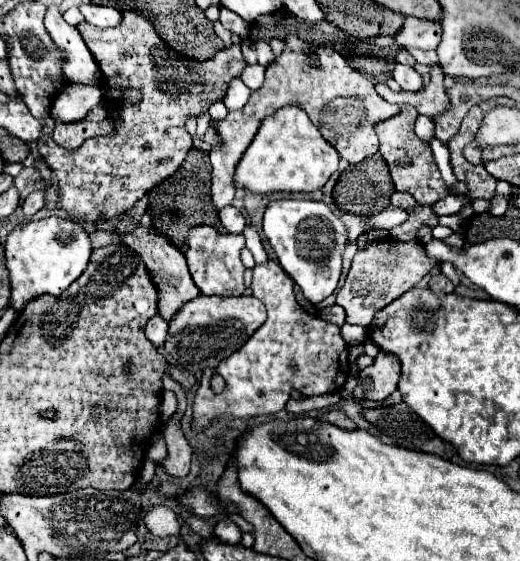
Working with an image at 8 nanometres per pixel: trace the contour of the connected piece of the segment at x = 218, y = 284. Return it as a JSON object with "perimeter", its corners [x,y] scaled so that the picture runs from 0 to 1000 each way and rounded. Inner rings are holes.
{"perimeter":[[[379,403],[360,421],[360,471],[371,503],[387,517],[390,528],[463,528],[471,517],[467,485],[471,474],[463,471],[462,449],[471,439],[467,417],[421,417],[406,403]]]}

